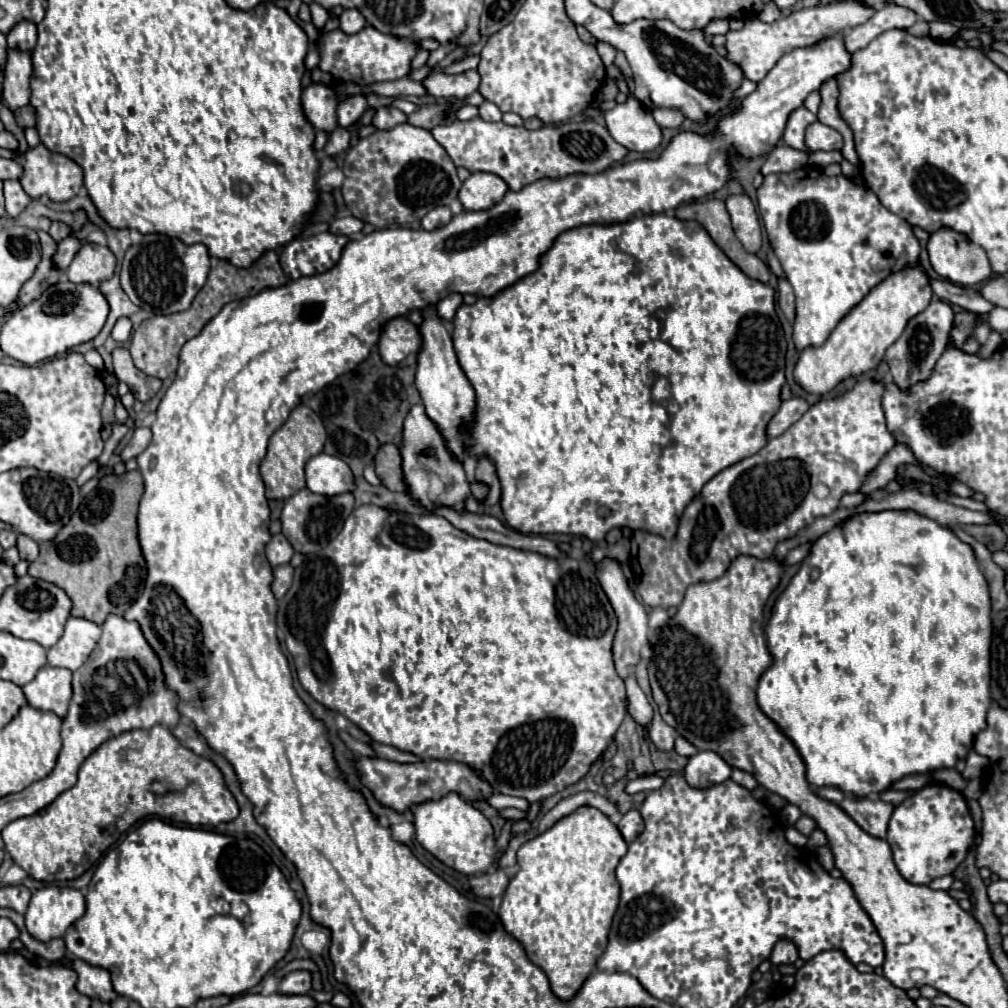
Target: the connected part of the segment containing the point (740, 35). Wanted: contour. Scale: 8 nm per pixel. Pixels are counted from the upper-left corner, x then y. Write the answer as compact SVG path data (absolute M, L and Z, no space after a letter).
M842 1L826 7L814 7L814 9L802 9L794 11L788 17L782 17L774 23L762 23L760 19L750 19L744 23L740 31L728 31L726 33L726 59L742 69L744 77L750 81L760 81L774 65L776 61L796 49L796 47L812 47L820 39L830 35L840 35L848 31L850 27L856 27L864 21L868 21L874 15L872 9L864 7L856 1Z

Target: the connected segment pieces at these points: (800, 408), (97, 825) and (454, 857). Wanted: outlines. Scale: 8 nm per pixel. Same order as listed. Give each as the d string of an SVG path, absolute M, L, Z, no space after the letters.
M792 397L788 401L784 401L778 409L778 413L772 417L772 421L768 423L768 437L778 437L782 435L790 425L794 425L806 411L808 411L808 401L804 397Z
M156 725L148 731L139 729L124 732L100 745L82 763L77 783L72 789L64 791L56 801L38 811L38 815L22 817L6 825L2 829L2 839L4 849L10 853L14 863L18 863L36 881L72 881L88 871L102 857L102 853L111 848L138 820L151 816L168 819L166 822L176 826L187 823L188 826L202 827L216 827L218 823L228 823L238 817L238 803L226 789L222 773L216 769L216 765L182 747L170 729L162 725Z
M448 793L438 801L432 799L426 803L418 803L414 807L414 827L418 843L434 857L438 857L444 865L460 873L484 873L494 861L496 839L490 821L470 803L466 803L458 793Z

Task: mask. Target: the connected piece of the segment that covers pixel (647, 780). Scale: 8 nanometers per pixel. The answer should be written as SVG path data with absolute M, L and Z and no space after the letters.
M650 775L650 777L638 777L638 779L632 779L632 781L630 781L630 783L624 787L624 791L626 791L628 795L636 795L636 793L648 793L648 791L658 789L662 783L664 783L664 779L662 779L662 777L658 777L658 775Z

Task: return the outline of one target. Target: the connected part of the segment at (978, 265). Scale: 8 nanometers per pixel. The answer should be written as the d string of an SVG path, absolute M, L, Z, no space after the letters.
M940 229L936 233L930 235L930 241L928 241L928 255L930 255L930 263L932 263L932 269L942 277L942 279L948 279L956 285L962 285L962 287L976 287L980 283L984 283L986 279L992 277L992 267L990 267L990 261L986 257L986 251L972 243L966 235L962 233L956 233L952 229Z

